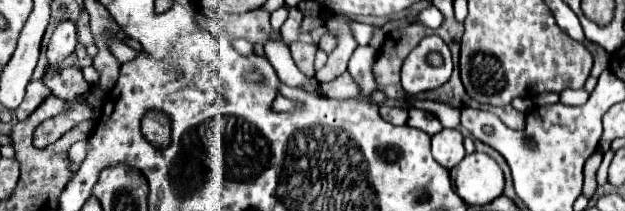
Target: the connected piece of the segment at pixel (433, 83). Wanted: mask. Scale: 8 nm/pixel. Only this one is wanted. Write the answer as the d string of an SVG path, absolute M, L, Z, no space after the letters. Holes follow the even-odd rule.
M431 35L420 41L420 45L416 45L412 53L406 57L402 65L402 87L406 93L416 95L422 91L438 89L450 79L450 75L452 75L450 49L438 35ZM432 51L438 51L442 55L442 65L438 65L438 69L428 61L428 55Z

